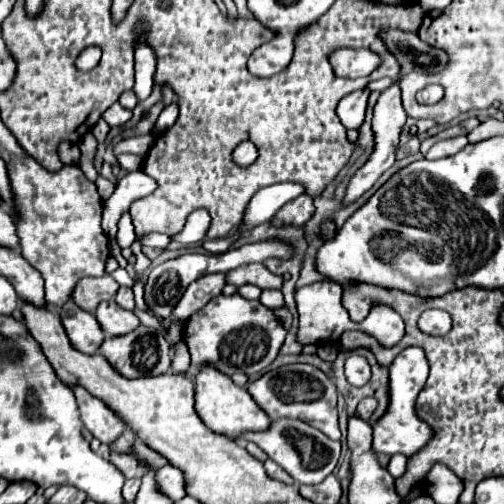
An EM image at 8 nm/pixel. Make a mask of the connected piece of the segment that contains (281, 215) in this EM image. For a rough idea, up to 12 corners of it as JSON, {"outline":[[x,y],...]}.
{"outline":[[301,195],[271,219],[275,227],[302,226],[315,213],[313,199]]}

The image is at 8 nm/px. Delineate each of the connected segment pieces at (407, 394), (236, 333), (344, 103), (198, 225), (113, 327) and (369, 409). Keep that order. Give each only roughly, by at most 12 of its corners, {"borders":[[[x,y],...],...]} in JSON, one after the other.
{"borders":[[[403,349],[389,373],[391,403],[373,423],[373,449],[413,457],[433,439],[415,411],[429,363]],[[217,295],[187,319],[191,371],[261,373],[285,327],[261,301]],[[369,89],[341,99],[337,115],[347,129],[363,125]],[[207,209],[187,217],[187,225],[173,241],[197,243],[205,239],[211,217]],[[115,301],[99,303],[95,317],[107,335],[139,325],[133,311]],[[371,397],[363,399],[357,413],[367,421],[377,409],[377,401]]]}

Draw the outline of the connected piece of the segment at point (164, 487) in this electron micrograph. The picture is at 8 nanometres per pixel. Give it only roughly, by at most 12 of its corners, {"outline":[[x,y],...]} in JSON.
{"outline":[[161,467],[157,483],[173,501],[185,493],[185,475],[177,467]]}

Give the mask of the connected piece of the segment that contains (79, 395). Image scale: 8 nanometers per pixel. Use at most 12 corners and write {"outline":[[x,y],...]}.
{"outline":[[73,387],[83,427],[103,445],[125,423],[85,387]]}

